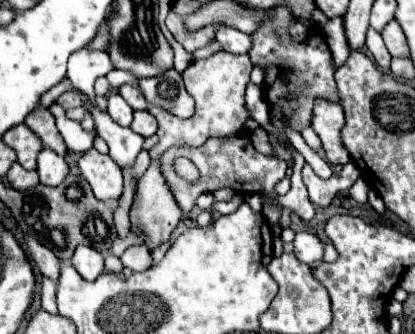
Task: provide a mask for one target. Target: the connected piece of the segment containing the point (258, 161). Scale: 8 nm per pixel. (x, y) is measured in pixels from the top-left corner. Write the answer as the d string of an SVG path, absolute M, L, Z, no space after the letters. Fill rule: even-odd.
M238 131L238 133L228 135L228 137L208 139L200 147L182 147L182 149L180 147L170 147L170 151L166 151L162 155L160 165L162 165L162 173L166 175L166 181L170 183L170 189L174 191L174 197L178 199L178 205L182 207L184 213L194 207L198 195L214 193L216 189L222 189L222 187L234 187L234 191L238 195L242 195L242 193L272 193L274 185L286 177L286 169L288 169L286 161L258 153L252 145L252 139L250 139L248 131ZM180 155L190 159L198 167L200 179L196 183L190 183L186 179L182 179L174 171L172 163Z

